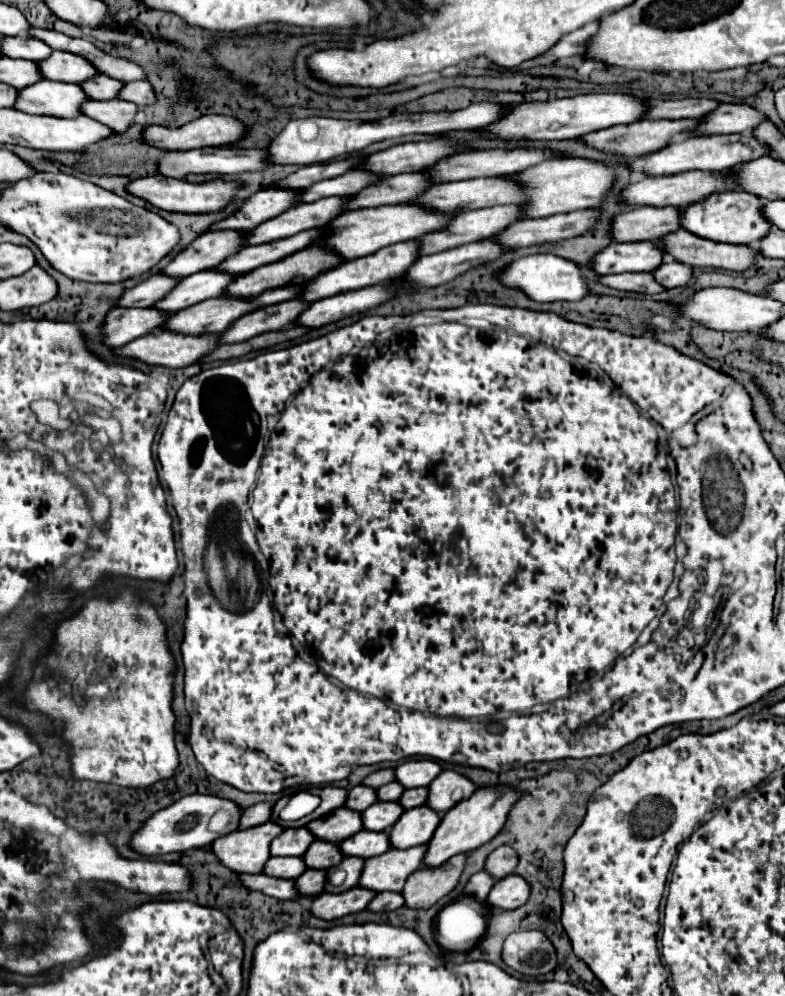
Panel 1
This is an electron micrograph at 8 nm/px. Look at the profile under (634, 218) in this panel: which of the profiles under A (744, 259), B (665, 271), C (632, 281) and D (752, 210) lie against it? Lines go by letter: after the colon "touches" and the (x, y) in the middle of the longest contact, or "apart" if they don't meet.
A: touches (670, 232)
B: apart
C: apart
D: touches (680, 218)

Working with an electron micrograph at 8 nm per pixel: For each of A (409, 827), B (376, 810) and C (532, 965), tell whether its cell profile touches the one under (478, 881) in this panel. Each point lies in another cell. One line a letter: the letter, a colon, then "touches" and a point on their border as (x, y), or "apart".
A: apart
B: apart
C: apart

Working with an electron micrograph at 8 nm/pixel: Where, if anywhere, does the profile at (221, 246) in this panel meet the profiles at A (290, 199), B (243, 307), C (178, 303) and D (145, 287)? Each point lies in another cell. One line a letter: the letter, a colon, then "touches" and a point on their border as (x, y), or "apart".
A: touches (229, 228)
B: apart
C: touches (199, 271)
D: touches (170, 275)

